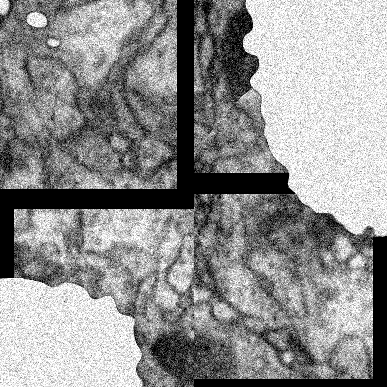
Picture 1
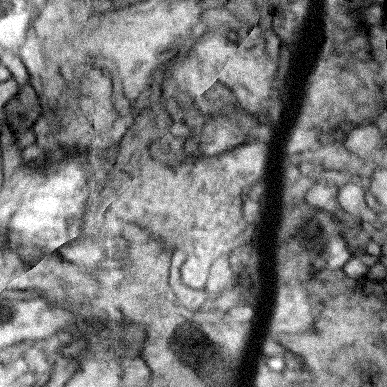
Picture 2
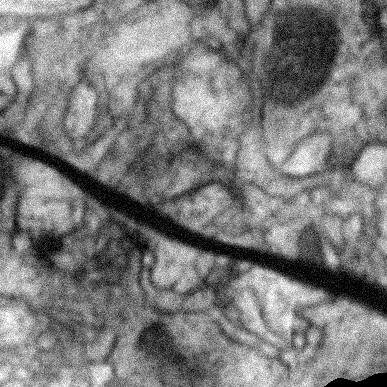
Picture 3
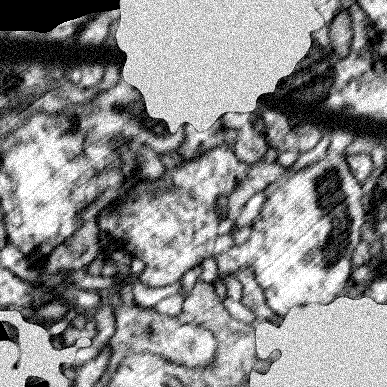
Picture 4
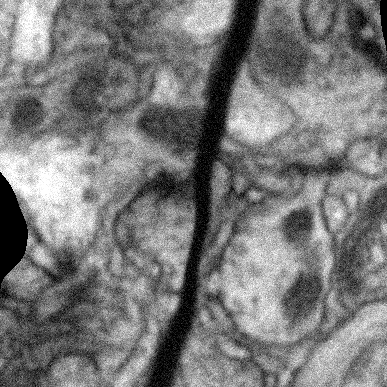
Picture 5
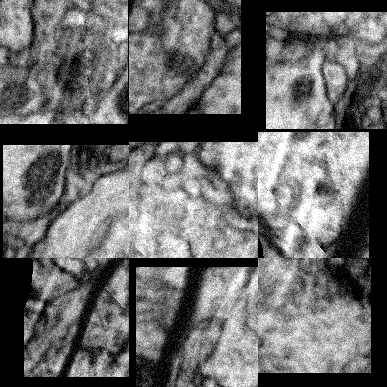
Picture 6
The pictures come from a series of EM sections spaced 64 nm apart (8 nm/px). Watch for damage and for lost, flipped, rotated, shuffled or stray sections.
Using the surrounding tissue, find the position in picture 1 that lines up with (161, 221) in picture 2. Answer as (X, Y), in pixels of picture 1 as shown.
(128, 254)

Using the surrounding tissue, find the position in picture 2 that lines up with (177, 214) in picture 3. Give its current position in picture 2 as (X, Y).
(222, 170)

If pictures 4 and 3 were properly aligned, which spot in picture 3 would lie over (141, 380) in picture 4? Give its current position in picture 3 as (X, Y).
(148, 384)

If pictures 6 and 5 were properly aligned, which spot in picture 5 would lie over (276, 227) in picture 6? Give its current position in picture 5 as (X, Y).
(32, 209)

